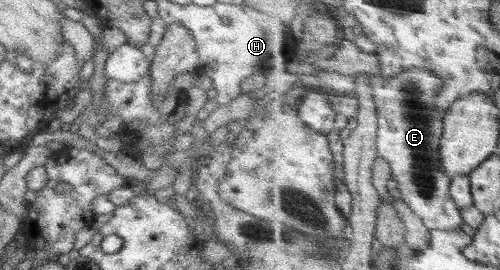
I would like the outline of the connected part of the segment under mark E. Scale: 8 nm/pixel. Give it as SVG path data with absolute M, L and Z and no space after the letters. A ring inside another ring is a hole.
M414 67L412 71L406 71L392 79L376 76L372 80L379 109L380 127L377 141L379 155L380 158L390 163L393 177L398 180L405 201L431 230L452 231L464 228L466 223L463 211L452 193L453 179L450 174L447 174L440 152L445 132L445 117L439 110L437 99L440 89L443 89L445 85L444 81L432 71L428 71L426 67Z

